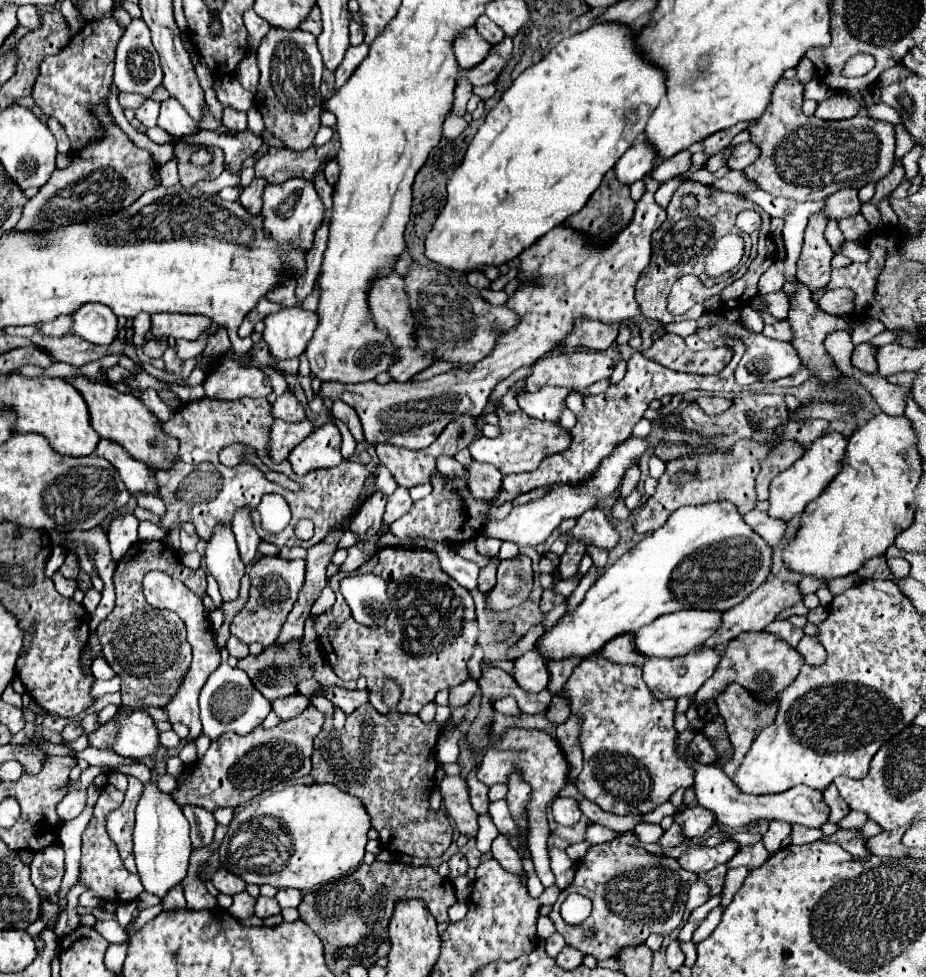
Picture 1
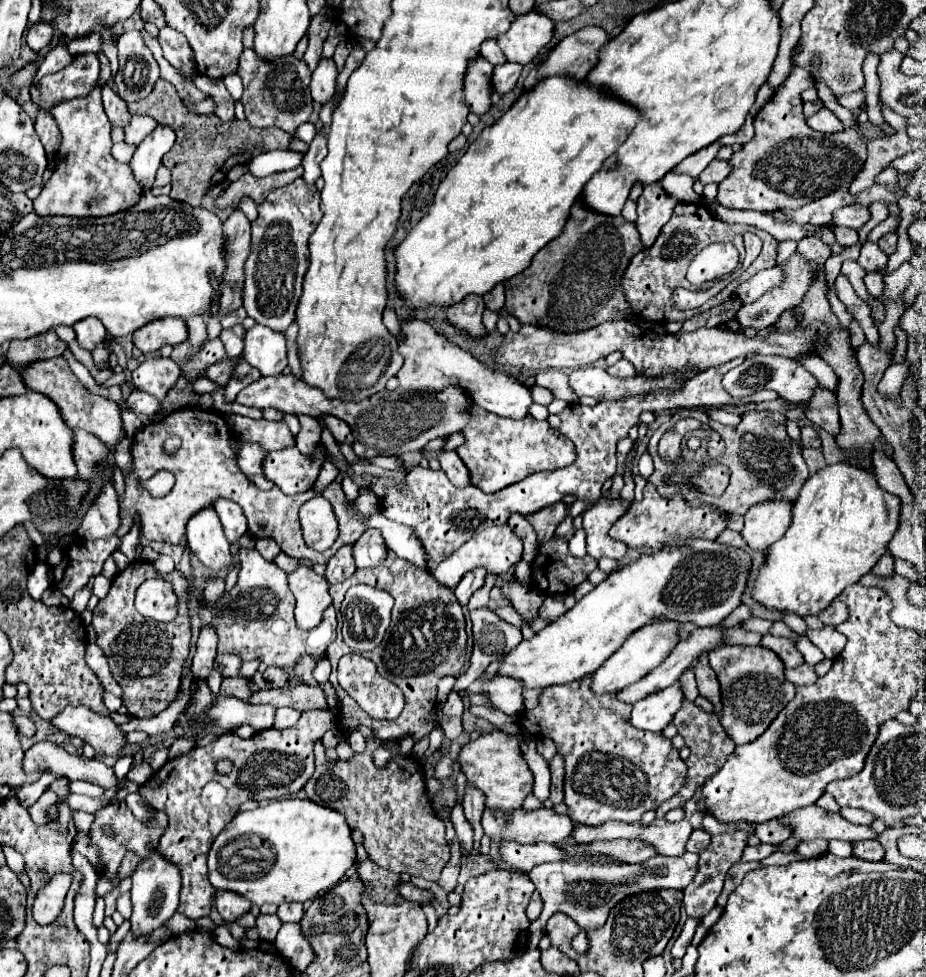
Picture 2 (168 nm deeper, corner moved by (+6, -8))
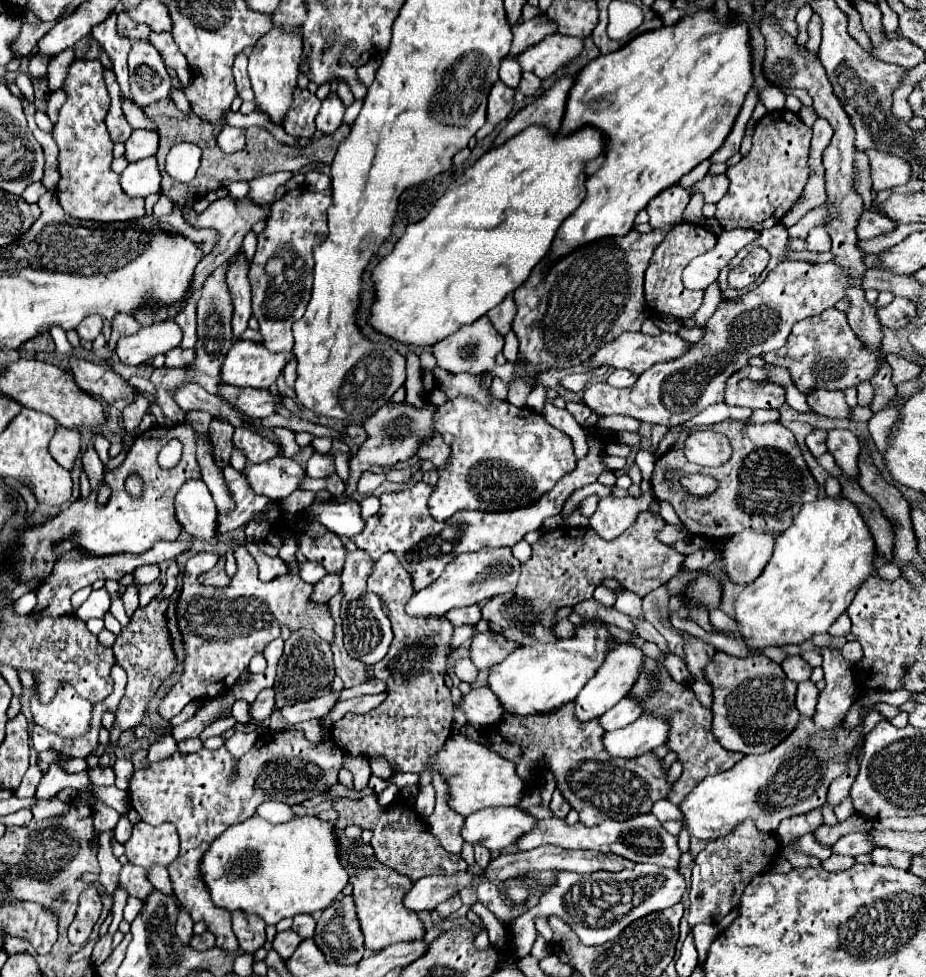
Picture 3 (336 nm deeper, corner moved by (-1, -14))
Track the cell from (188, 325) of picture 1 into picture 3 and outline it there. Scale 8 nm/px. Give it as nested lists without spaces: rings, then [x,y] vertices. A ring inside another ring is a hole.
[[[173,320],[141,326],[133,336],[119,338],[115,352],[127,366],[137,366],[147,358],[165,354],[181,344],[181,328]]]

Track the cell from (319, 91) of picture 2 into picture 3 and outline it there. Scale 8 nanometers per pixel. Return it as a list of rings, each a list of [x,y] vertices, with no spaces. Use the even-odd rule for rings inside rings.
[[[329,94],[329,98],[321,104],[319,116],[317,116],[317,130],[323,134],[333,134],[343,124],[345,106],[337,98],[337,94]]]

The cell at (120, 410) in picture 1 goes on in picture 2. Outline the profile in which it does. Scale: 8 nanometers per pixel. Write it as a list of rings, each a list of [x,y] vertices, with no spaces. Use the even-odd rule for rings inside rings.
[[[52,358],[52,360],[44,360],[44,362],[34,362],[32,366],[20,370],[24,376],[24,382],[28,388],[46,394],[50,400],[56,402],[56,406],[62,412],[64,422],[68,422],[68,426],[72,430],[86,430],[90,434],[94,434],[96,438],[100,438],[106,446],[114,448],[122,436],[124,436],[124,424],[122,424],[122,416],[120,416],[120,408],[116,402],[90,394],[80,380],[72,374],[68,362],[64,358]]]

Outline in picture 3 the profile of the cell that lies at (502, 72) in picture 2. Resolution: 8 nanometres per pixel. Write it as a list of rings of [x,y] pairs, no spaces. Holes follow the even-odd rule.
[[[523,72],[523,78],[521,78],[521,84],[519,84],[519,90],[527,96],[527,98],[533,98],[537,94],[537,90],[541,88],[541,78],[537,78],[535,74],[531,72]]]

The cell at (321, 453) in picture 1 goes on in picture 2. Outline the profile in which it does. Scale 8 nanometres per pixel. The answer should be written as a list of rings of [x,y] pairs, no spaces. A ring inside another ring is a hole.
[[[324,444],[316,446],[314,456],[302,454],[296,446],[282,448],[280,452],[270,452],[264,460],[264,474],[284,492],[298,494],[314,486],[314,480],[326,462],[328,454]]]

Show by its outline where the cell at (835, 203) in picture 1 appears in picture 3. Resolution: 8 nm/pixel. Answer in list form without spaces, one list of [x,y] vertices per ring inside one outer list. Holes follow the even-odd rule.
[[[865,210],[861,220],[859,220],[859,226],[857,226],[857,236],[859,236],[859,240],[871,240],[875,236],[889,234],[895,228],[897,228],[897,224],[891,222],[887,216]]]

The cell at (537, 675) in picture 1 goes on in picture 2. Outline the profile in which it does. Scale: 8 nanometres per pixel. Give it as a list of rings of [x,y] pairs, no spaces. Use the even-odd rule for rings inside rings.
[[[494,676],[482,684],[482,690],[488,692],[492,704],[510,714],[512,718],[520,718],[524,714],[524,700],[518,680],[510,680],[510,676]]]

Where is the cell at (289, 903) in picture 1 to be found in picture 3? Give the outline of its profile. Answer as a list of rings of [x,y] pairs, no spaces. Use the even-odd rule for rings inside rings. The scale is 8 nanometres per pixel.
[[[299,914],[293,918],[293,930],[305,940],[305,938],[313,938],[315,934],[315,920],[311,914]]]

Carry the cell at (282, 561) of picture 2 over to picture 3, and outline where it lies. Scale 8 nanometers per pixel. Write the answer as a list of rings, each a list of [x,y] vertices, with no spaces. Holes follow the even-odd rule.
[[[245,544],[245,546],[247,546],[247,550],[253,554],[253,558],[255,558],[257,566],[259,566],[259,578],[261,578],[263,582],[273,580],[273,578],[285,574],[285,564],[283,564],[281,558],[271,558],[271,556],[267,556],[265,552],[261,552],[261,550],[257,548],[257,544]]]

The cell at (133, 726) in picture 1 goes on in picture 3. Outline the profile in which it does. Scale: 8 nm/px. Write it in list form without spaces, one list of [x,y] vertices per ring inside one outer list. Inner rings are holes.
[[[37,684],[31,688],[31,716],[33,722],[59,736],[77,738],[89,730],[91,702],[79,698],[73,686],[59,684],[55,698],[49,704],[41,704]]]

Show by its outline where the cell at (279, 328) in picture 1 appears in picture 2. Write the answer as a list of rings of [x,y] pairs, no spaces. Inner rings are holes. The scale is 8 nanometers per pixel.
[[[262,324],[246,330],[244,360],[258,368],[264,376],[276,376],[288,366],[288,348],[284,332],[272,332]]]

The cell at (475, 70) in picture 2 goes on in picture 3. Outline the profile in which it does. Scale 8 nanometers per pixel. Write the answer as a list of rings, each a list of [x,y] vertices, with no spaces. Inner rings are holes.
[[[497,82],[489,94],[489,106],[487,106],[487,122],[491,124],[499,124],[503,122],[513,106],[515,106],[515,100],[513,100],[515,92],[509,88],[509,86],[503,86],[503,82]]]

